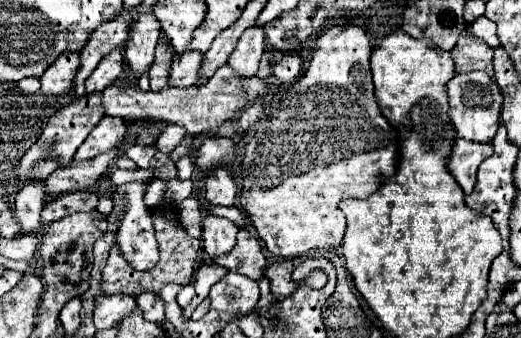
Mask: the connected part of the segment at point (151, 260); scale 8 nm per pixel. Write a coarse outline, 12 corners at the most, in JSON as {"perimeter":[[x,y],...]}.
{"perimeter":[[144,183],[120,185],[112,195],[124,203],[118,243],[136,269],[158,263]]}

